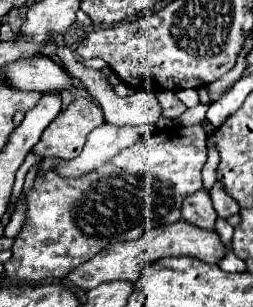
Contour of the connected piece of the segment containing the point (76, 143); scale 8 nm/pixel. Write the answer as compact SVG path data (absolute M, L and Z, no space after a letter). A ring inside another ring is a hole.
M76 99L44 131L34 153L40 157L72 159L80 155L92 129L104 123L100 107L90 99Z

